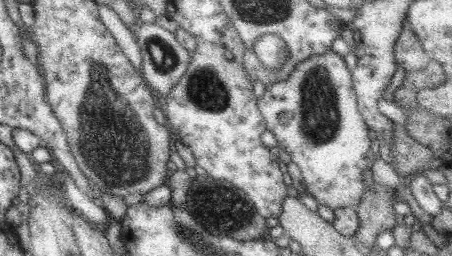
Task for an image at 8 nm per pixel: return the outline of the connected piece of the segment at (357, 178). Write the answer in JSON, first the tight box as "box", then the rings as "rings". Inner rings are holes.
{"box":[256,50,375,210],"rings":[[[332,50],[306,57],[296,63],[292,73],[284,81],[276,81],[265,87],[258,99],[256,108],[264,118],[265,129],[270,131],[277,146],[290,156],[290,162],[296,164],[302,175],[305,192],[318,204],[330,210],[340,207],[355,208],[362,198],[364,181],[362,172],[373,165],[375,155],[370,150],[368,128],[357,108],[356,94],[352,87],[351,72],[347,69],[342,56]]]}

